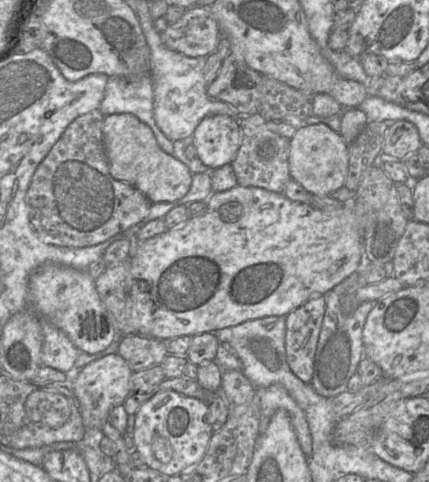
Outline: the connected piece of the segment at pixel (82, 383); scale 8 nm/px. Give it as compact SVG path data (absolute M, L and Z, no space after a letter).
M117 353L106 355L83 367L72 385L78 409L82 417L85 430L102 430L109 421L111 410L122 405L131 394L132 370L127 362Z

